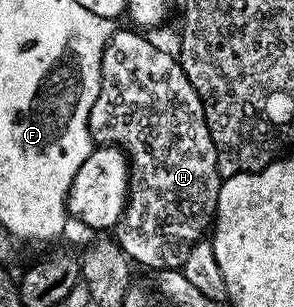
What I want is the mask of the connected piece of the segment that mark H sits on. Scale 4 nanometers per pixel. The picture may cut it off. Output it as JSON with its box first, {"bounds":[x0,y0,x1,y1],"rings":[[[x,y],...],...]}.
{"bounds":[89,29,222,272],"rings":[[[137,29],[131,31],[114,30],[112,37],[105,42],[105,52],[101,55],[101,80],[99,81],[99,97],[95,97],[95,105],[91,105],[89,114],[89,136],[94,144],[102,147],[120,147],[128,159],[129,187],[128,199],[121,215],[120,222],[115,228],[115,240],[118,246],[125,251],[134,264],[142,263],[145,267],[153,267],[154,272],[172,271],[184,268],[187,261],[187,253],[210,230],[217,213],[217,194],[222,185],[222,177],[217,171],[217,150],[211,141],[211,133],[207,129],[207,121],[203,113],[203,105],[199,101],[199,95],[187,81],[187,73],[183,73],[178,56],[168,55],[161,47],[156,47],[149,39],[144,39],[142,32]]]}

